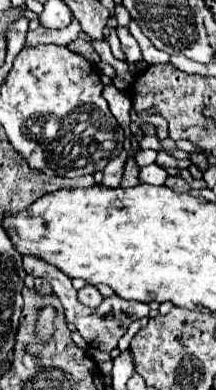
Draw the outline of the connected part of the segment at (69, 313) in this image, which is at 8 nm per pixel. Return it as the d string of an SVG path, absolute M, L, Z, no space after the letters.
M22 257L22 261L24 261L26 273L30 273L32 277L46 279L46 281L52 285L56 297L60 299L60 303L62 303L62 307L64 307L66 321L72 323L72 325L78 329L78 333L88 341L88 345L94 347L94 349L100 349L100 351L104 351L104 353L110 353L112 349L116 349L118 339L126 333L126 329L130 327L130 323L132 323L134 319L148 317L148 313L150 313L150 307L148 307L148 305L138 305L138 301L122 301L122 297L118 297L118 295L104 297L102 305L98 305L98 307L94 307L94 309L84 307L84 305L78 305L74 285L72 285L70 277L66 277L60 269L54 269L54 265L42 261L40 257Z

